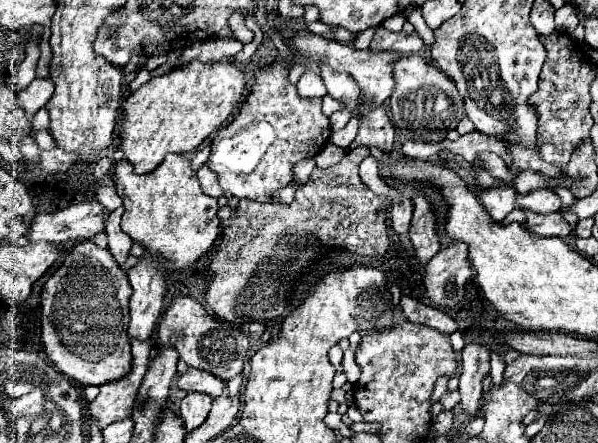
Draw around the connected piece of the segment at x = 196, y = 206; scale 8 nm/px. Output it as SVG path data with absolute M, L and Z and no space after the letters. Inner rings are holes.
M167 154L163 164L147 176L135 174L133 166L127 160L121 160L117 164L115 188L125 206L121 218L123 232L127 232L133 242L141 244L151 256L161 256L171 272L187 270L221 234L217 200L201 192L197 174L191 170L191 162L185 154Z

